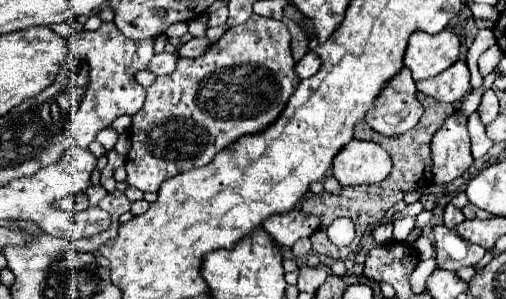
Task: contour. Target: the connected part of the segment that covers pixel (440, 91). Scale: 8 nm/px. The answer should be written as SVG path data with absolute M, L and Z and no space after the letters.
M457 61L455 65L451 65L449 69L445 69L443 73L431 79L417 81L417 91L429 97L435 97L437 101L445 101L445 103L461 101L469 93L469 89L471 89L469 69L465 61Z

